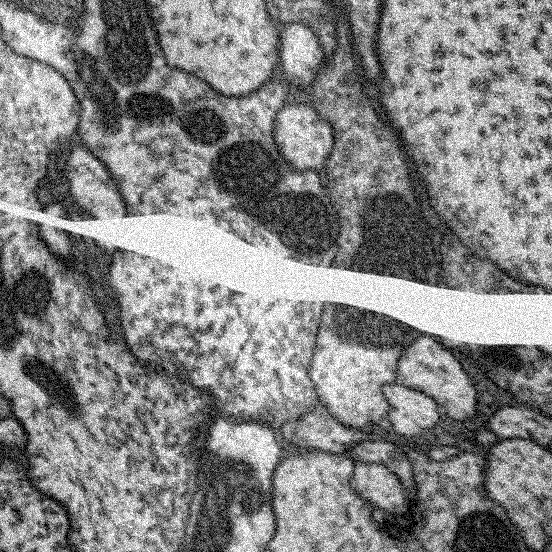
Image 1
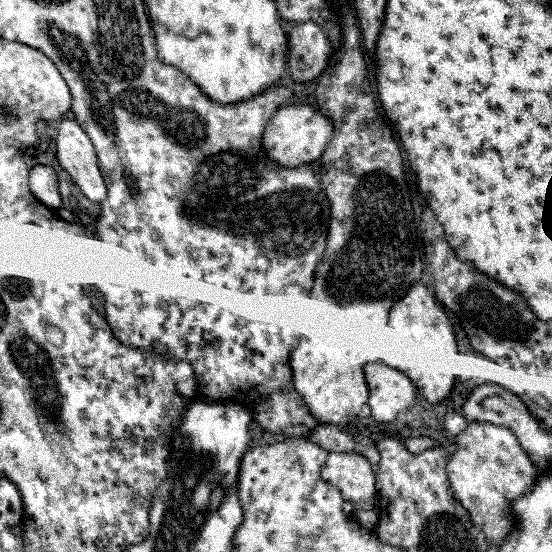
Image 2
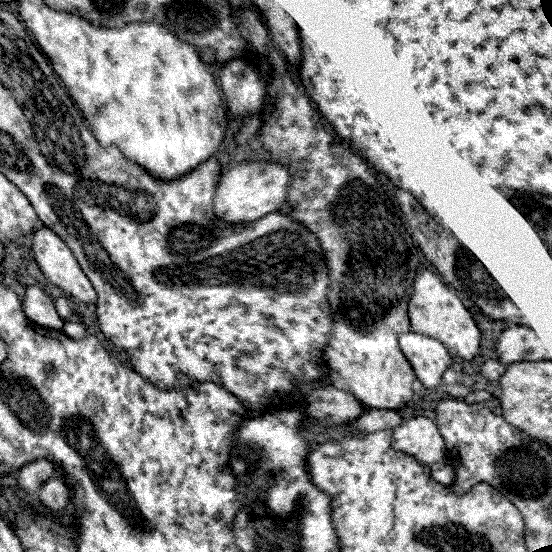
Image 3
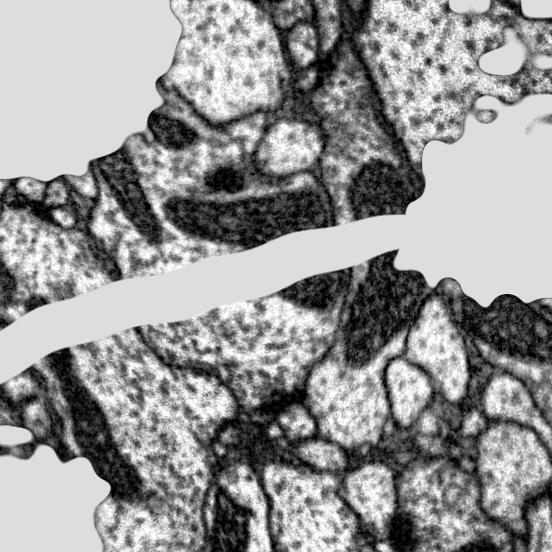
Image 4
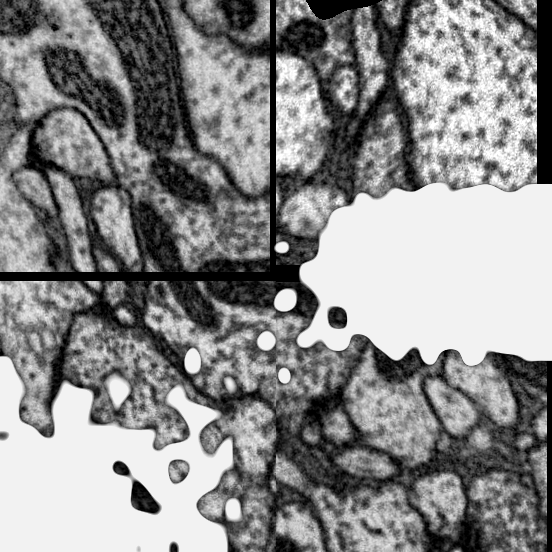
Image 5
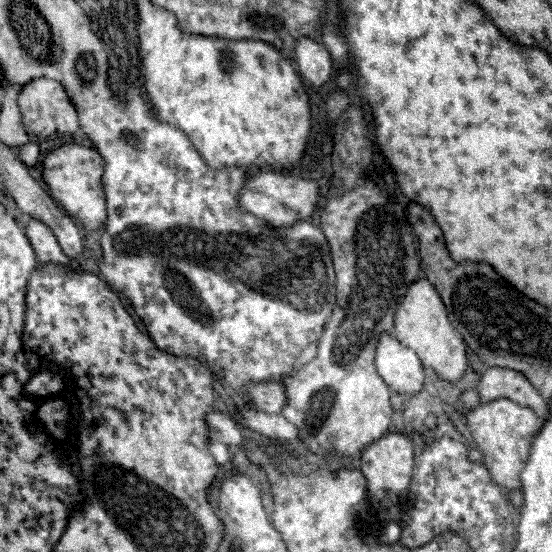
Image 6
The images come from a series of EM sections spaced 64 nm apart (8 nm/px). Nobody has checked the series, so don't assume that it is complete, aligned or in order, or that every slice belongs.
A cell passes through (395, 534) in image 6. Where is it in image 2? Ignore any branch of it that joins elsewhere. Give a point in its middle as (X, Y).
(369, 519)

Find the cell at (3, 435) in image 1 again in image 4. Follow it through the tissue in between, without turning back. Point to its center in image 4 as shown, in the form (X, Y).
(36, 420)

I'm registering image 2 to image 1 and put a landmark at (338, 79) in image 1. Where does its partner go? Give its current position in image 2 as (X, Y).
(345, 75)

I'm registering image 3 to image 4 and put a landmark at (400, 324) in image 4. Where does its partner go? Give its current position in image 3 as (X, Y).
(393, 299)

